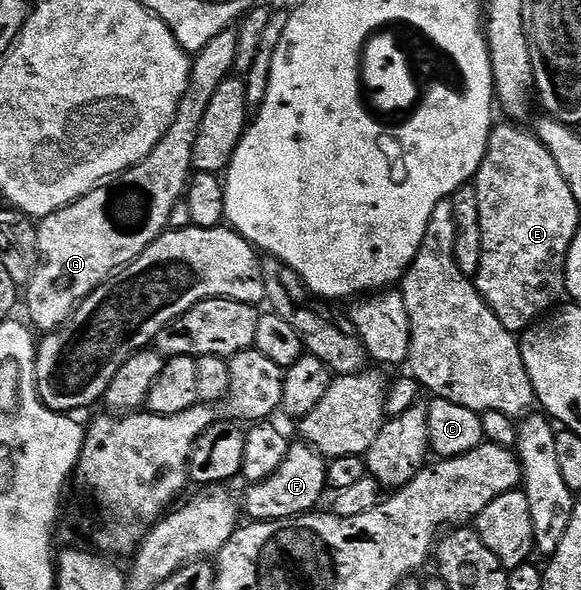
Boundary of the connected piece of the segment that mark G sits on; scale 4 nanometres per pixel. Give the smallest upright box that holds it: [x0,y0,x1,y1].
[26,29,238,333]

